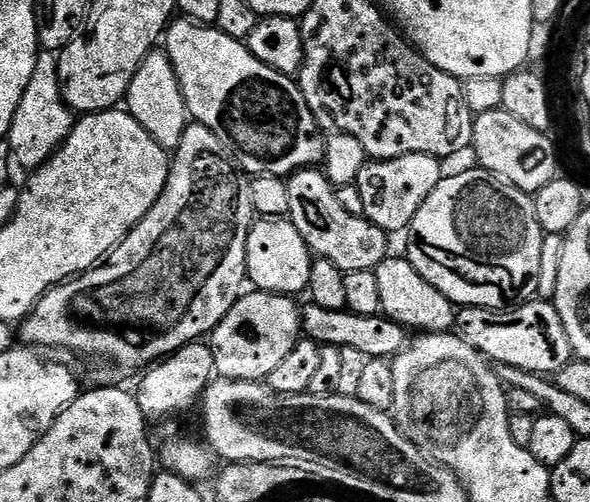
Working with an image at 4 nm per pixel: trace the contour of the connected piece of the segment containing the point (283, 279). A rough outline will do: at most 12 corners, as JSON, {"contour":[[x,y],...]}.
{"contour":[[286,217],[247,234],[256,291],[299,296],[313,255]]}

